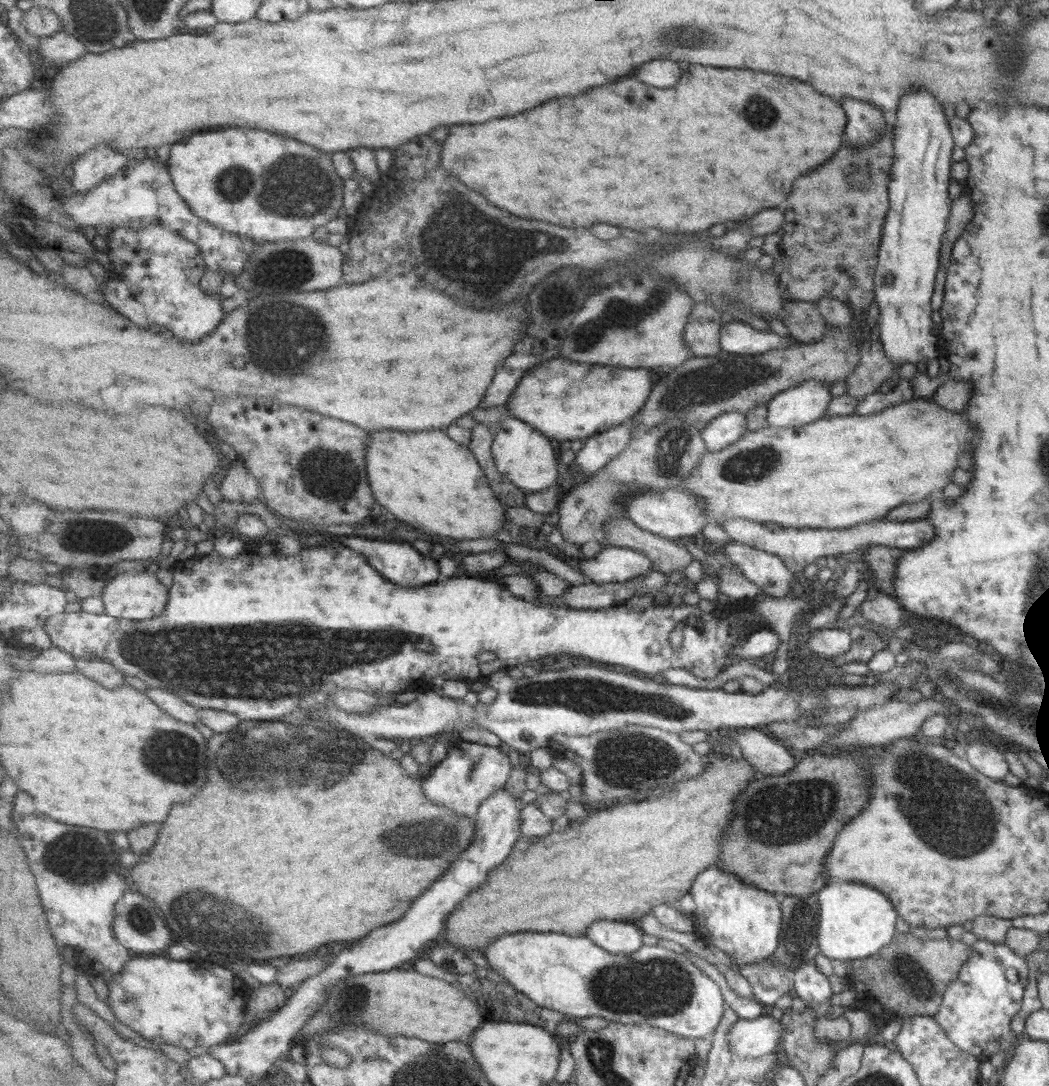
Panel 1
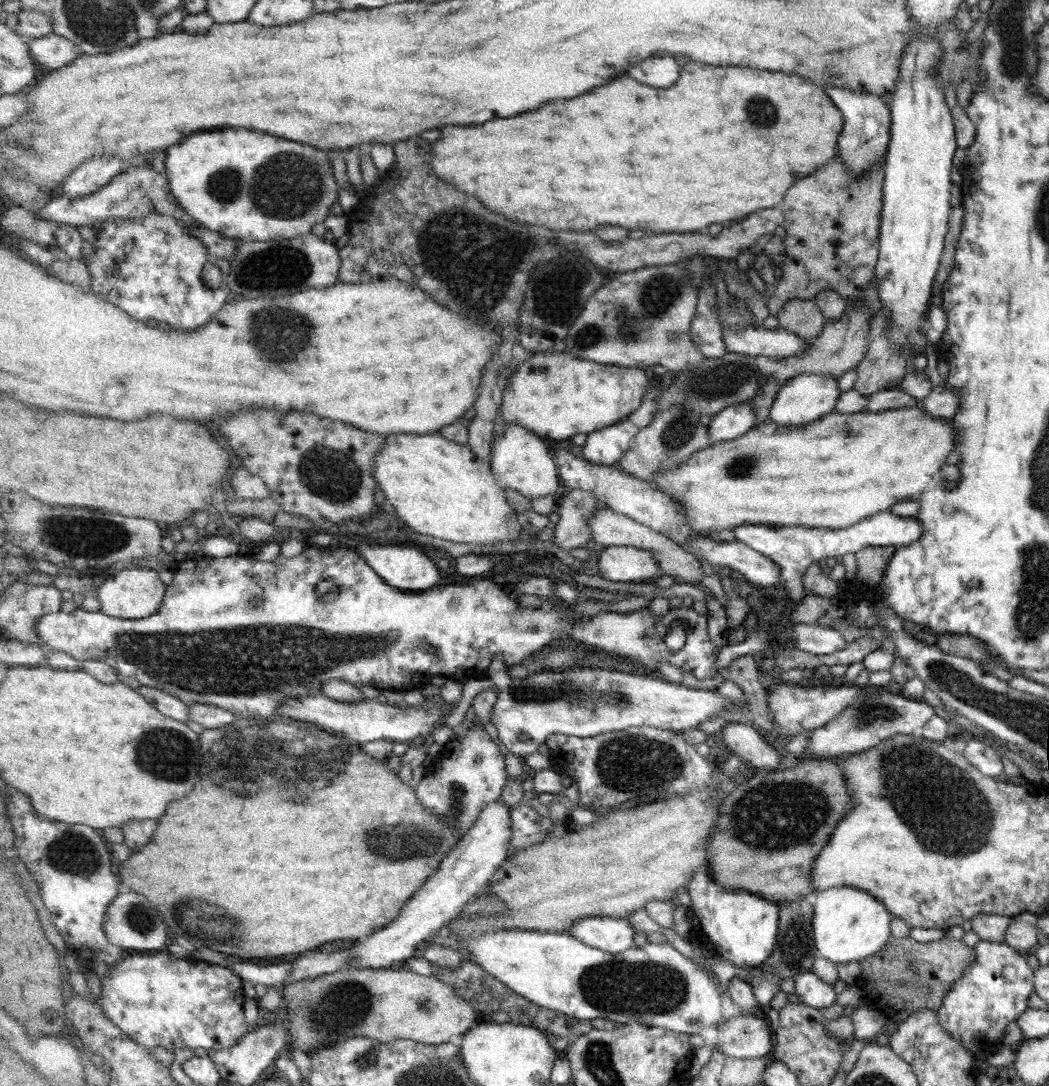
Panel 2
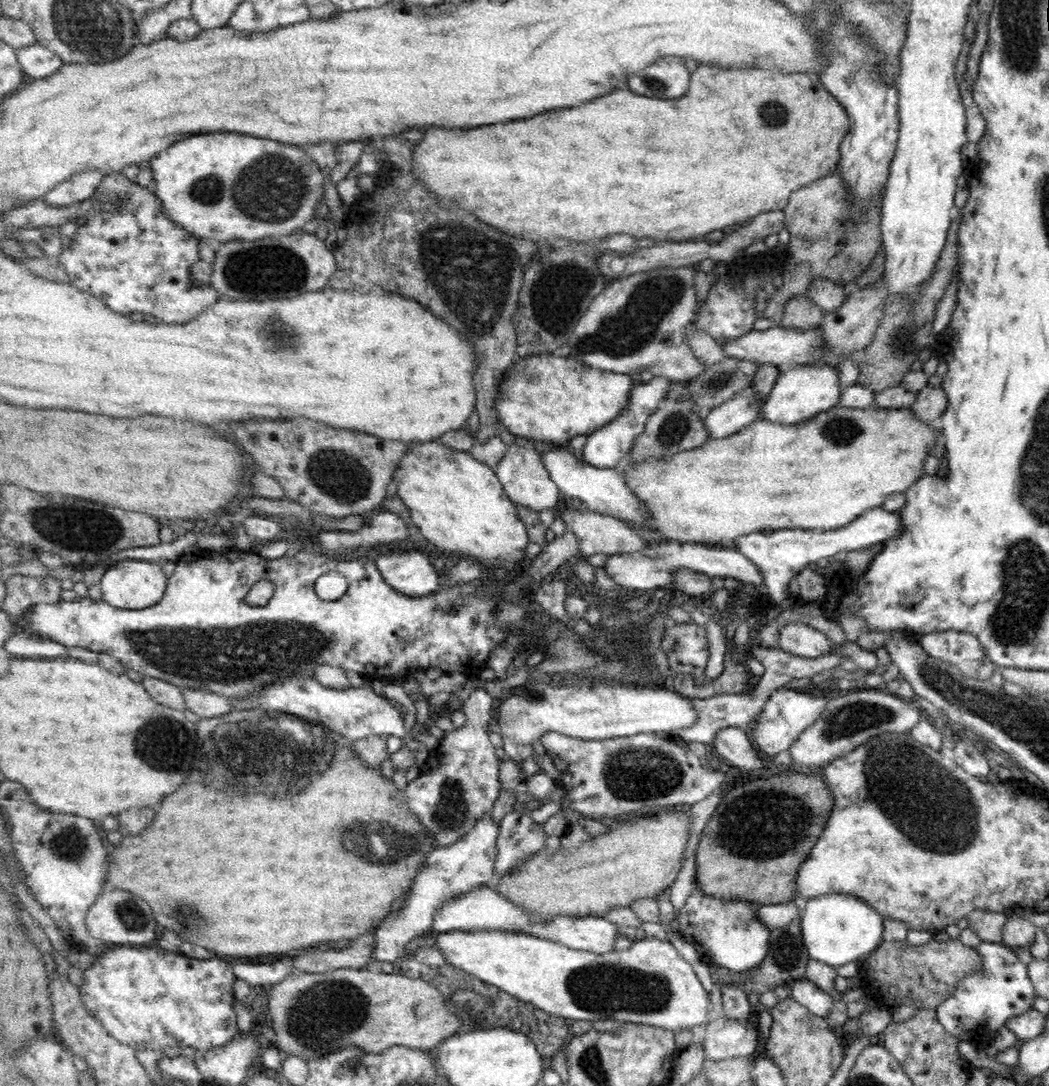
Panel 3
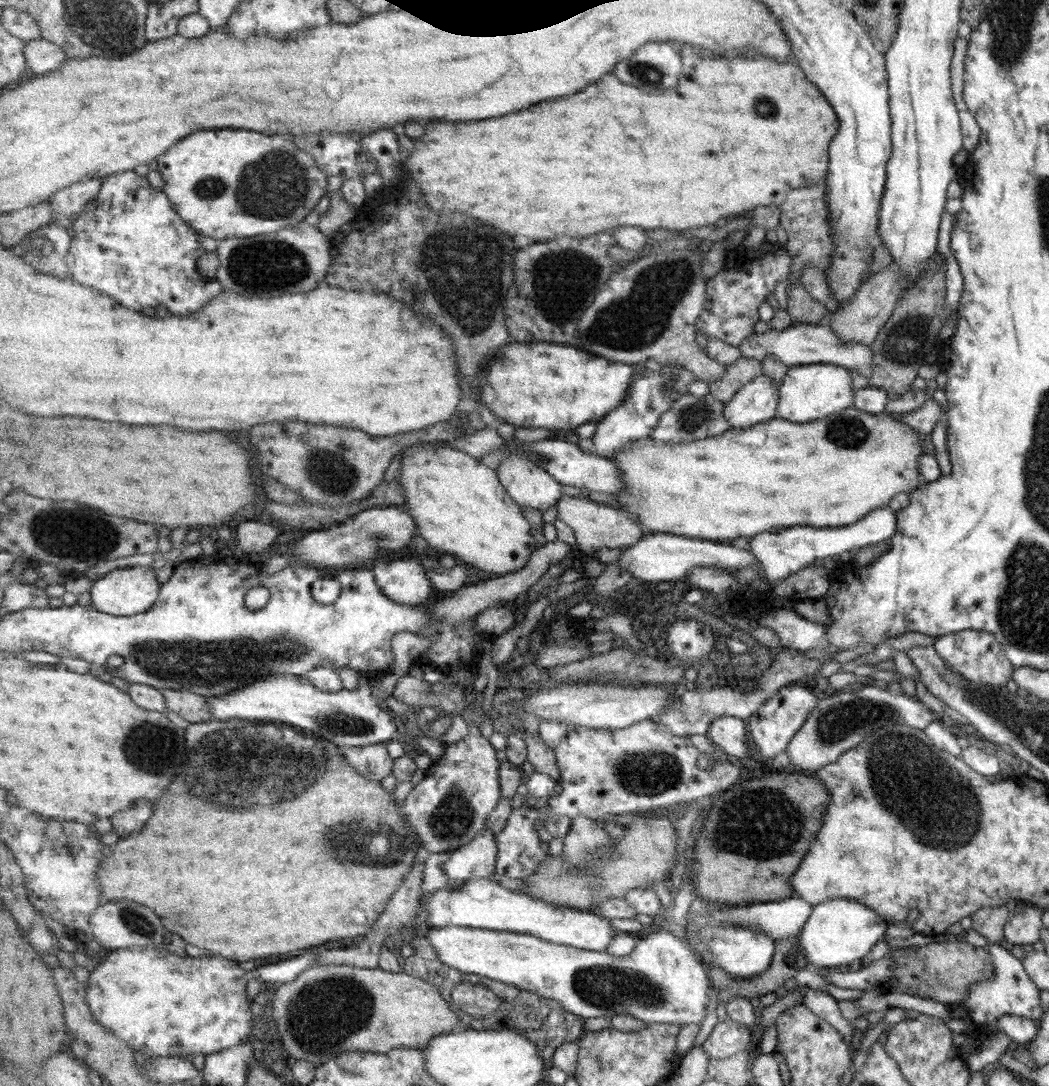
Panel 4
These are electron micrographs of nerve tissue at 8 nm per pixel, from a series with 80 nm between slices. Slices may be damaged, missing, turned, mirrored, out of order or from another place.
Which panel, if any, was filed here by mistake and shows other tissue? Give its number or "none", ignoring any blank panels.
none

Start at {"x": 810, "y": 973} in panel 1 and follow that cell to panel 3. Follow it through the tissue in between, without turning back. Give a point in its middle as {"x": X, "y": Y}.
{"x": 803, "y": 991}

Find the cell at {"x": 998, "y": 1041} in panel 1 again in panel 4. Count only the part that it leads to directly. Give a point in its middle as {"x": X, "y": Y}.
{"x": 1010, "y": 993}

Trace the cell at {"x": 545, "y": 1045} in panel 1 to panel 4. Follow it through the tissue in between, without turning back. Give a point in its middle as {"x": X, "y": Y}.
{"x": 484, "y": 1067}

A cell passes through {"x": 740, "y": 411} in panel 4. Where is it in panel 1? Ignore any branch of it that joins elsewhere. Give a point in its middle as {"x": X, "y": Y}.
{"x": 730, "y": 429}

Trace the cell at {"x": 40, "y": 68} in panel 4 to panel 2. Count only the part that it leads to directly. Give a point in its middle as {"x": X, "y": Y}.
{"x": 53, "y": 52}

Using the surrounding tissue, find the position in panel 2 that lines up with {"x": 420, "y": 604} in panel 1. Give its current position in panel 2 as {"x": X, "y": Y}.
{"x": 420, "y": 604}

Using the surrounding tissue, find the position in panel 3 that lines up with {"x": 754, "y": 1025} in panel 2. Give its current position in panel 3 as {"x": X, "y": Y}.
{"x": 747, "y": 1025}

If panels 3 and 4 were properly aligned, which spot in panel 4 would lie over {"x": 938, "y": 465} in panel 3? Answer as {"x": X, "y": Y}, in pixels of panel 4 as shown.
{"x": 944, "y": 469}

